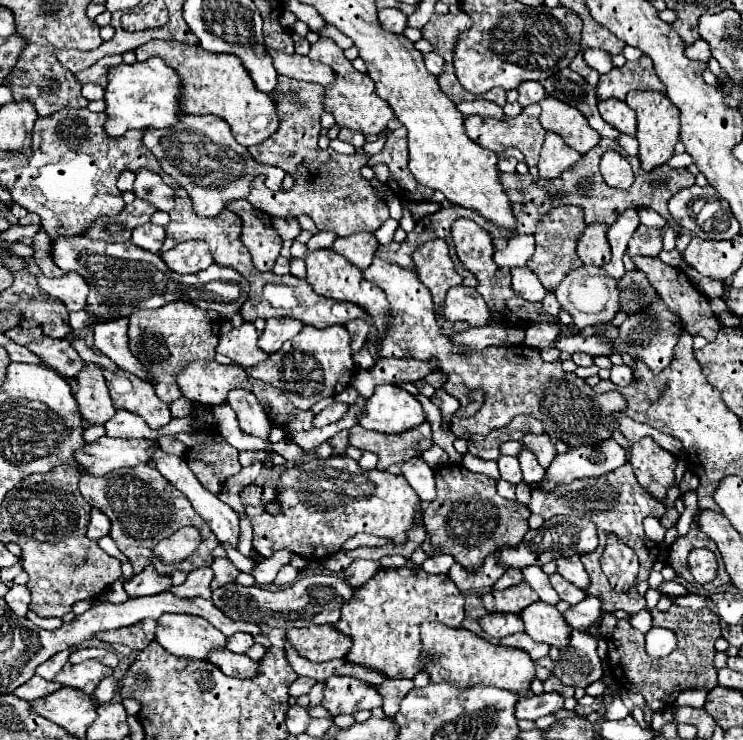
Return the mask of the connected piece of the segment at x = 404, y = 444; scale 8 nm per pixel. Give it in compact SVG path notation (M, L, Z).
M429 422L411 428L409 432L401 432L393 436L365 430L363 426L353 426L349 434L349 442L351 446L377 454L379 470L387 470L393 464L403 464L413 456L421 456L433 444Z

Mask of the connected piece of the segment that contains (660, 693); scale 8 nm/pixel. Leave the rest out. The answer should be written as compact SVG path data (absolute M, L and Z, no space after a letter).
M671 606L667 612L661 612L657 608L653 608L653 620L657 626L665 626L665 628L671 628L677 632L677 638L679 638L679 644L677 648L667 656L667 658L651 658L647 652L645 652L645 634L635 630L627 620L619 620L617 626L615 626L615 632L611 638L607 638L607 660L611 662L611 672L617 680L617 684L621 688L625 688L627 692L637 692L637 694L643 694L643 698L647 700L647 704L653 708L653 710L665 710L669 708L675 698L679 696L679 692L683 690L693 690L693 688L705 688L707 692L713 690L719 682L717 682L717 668L713 666L713 658L717 654L715 650L715 640L721 636L721 628L719 628L719 618L709 612L709 610L687 610L683 606Z

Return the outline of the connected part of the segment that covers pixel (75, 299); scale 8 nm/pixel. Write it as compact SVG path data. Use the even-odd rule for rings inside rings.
M29 260L29 270L31 270L31 274L39 276L41 290L47 296L59 298L61 302L65 302L65 306L71 312L83 310L87 306L89 284L87 284L87 280L79 272L67 272L61 278L45 278L43 274L39 274L39 268L37 268L37 264L33 264L33 260Z

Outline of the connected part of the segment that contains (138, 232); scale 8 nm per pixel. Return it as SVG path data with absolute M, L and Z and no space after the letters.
M151 222L143 224L143 226L137 226L133 232L131 232L131 242L143 250L149 250L149 252L159 252L161 246L163 246L163 240L165 240L165 230L161 226L155 226Z

